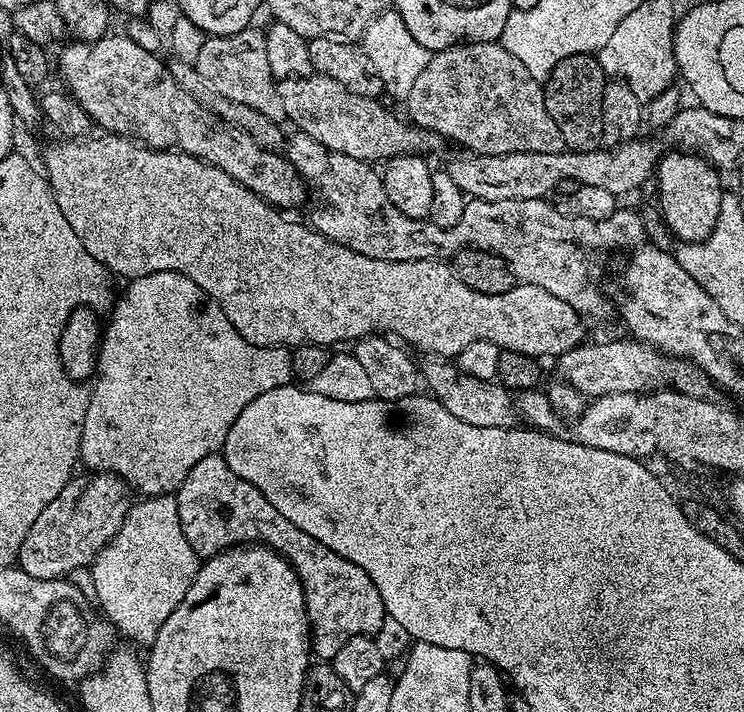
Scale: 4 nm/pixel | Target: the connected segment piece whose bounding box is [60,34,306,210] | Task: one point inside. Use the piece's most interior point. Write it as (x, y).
(127, 89)

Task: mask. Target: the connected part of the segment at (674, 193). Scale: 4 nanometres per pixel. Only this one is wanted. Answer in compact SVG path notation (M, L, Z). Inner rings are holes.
M668 150L660 157L654 173L654 185L656 184L656 196L660 199L660 212L664 215L664 224L677 237L677 241L685 244L700 244L714 230L714 222L718 222L718 210L722 206L722 198L725 189L720 188L721 173L713 168L707 160L696 156L693 152L681 152Z

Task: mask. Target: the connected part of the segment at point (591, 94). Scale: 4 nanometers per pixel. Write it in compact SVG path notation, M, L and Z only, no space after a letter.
M574 54L570 58L562 58L558 66L543 81L544 101L546 110L550 110L550 118L554 118L554 123L558 126L558 131L562 134L562 142L569 152L595 152L604 144L602 138L602 94L606 75L599 64L597 57L592 54Z

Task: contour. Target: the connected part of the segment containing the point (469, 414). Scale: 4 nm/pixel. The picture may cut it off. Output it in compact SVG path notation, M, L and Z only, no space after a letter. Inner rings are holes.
M425 355L419 361L422 384L425 389L462 422L483 428L515 428L518 424L518 404L513 393L503 384L491 380L478 380L462 374L446 356ZM424 360L424 361L423 361ZM429 388L429 389L428 389Z

